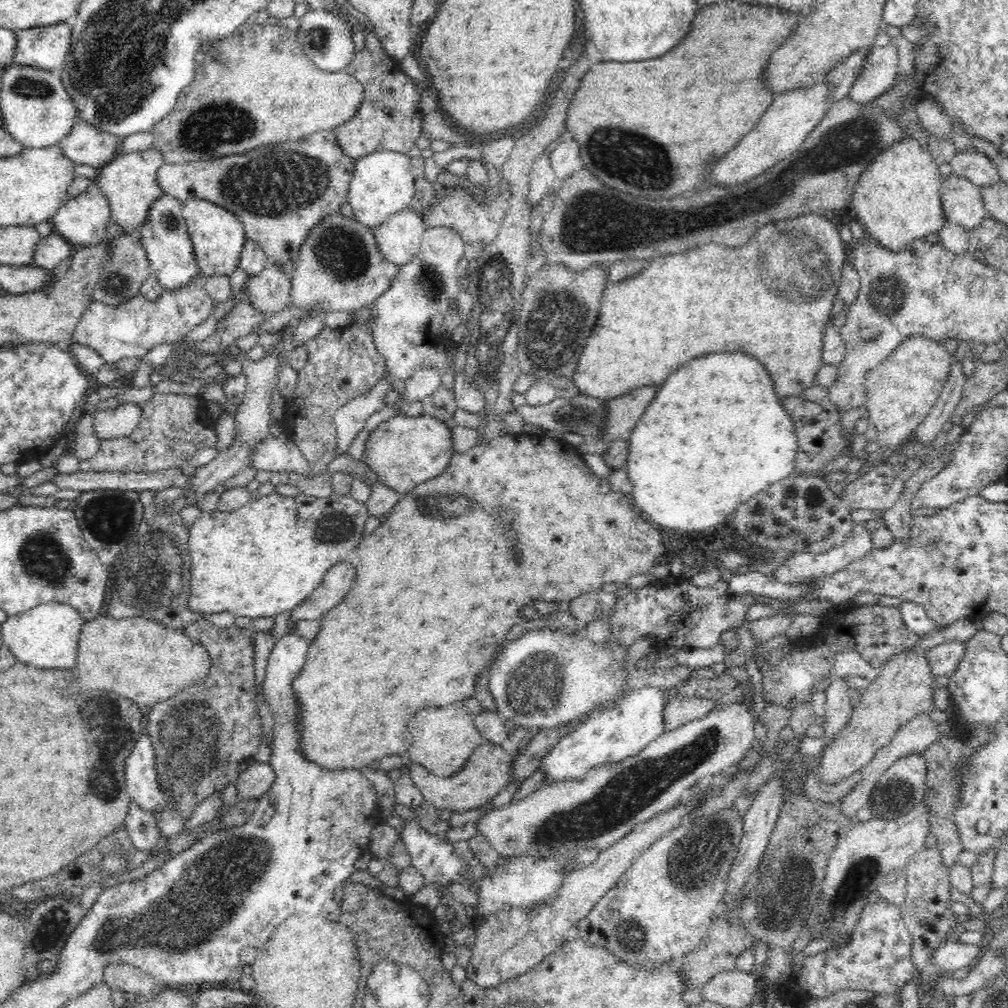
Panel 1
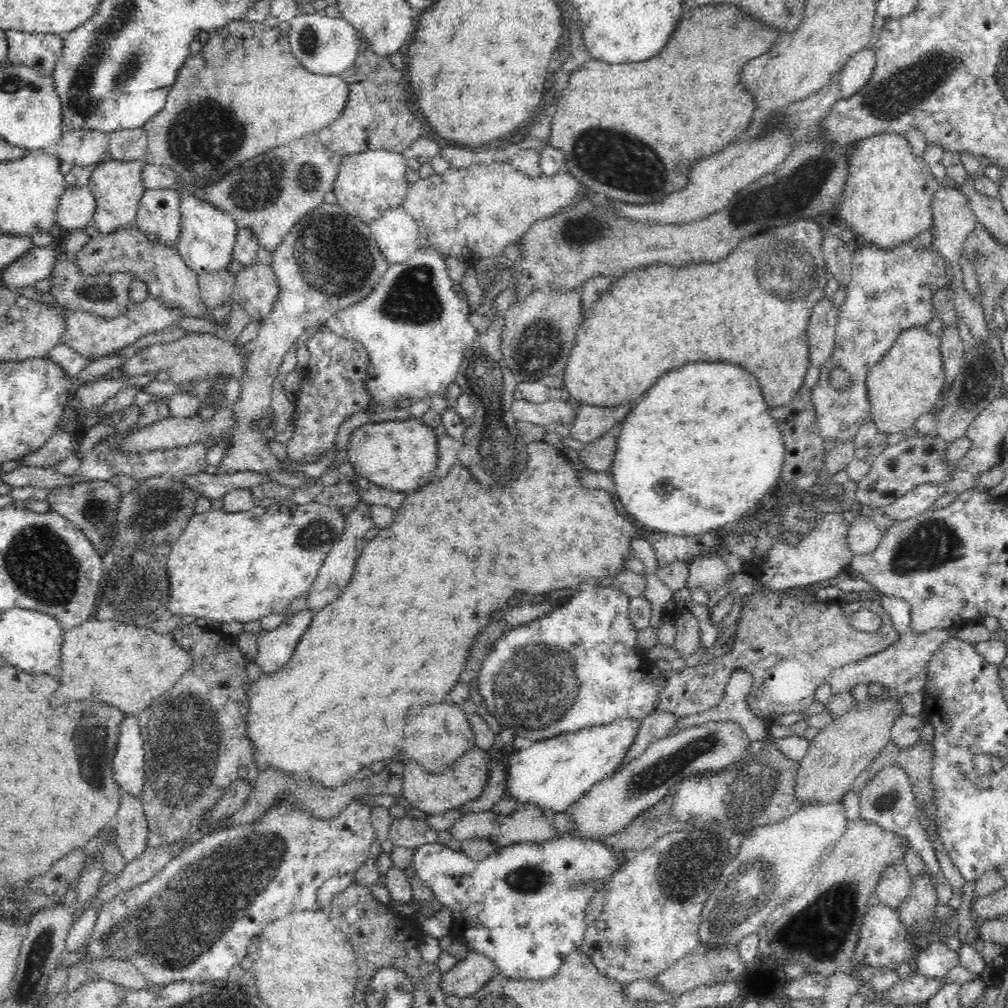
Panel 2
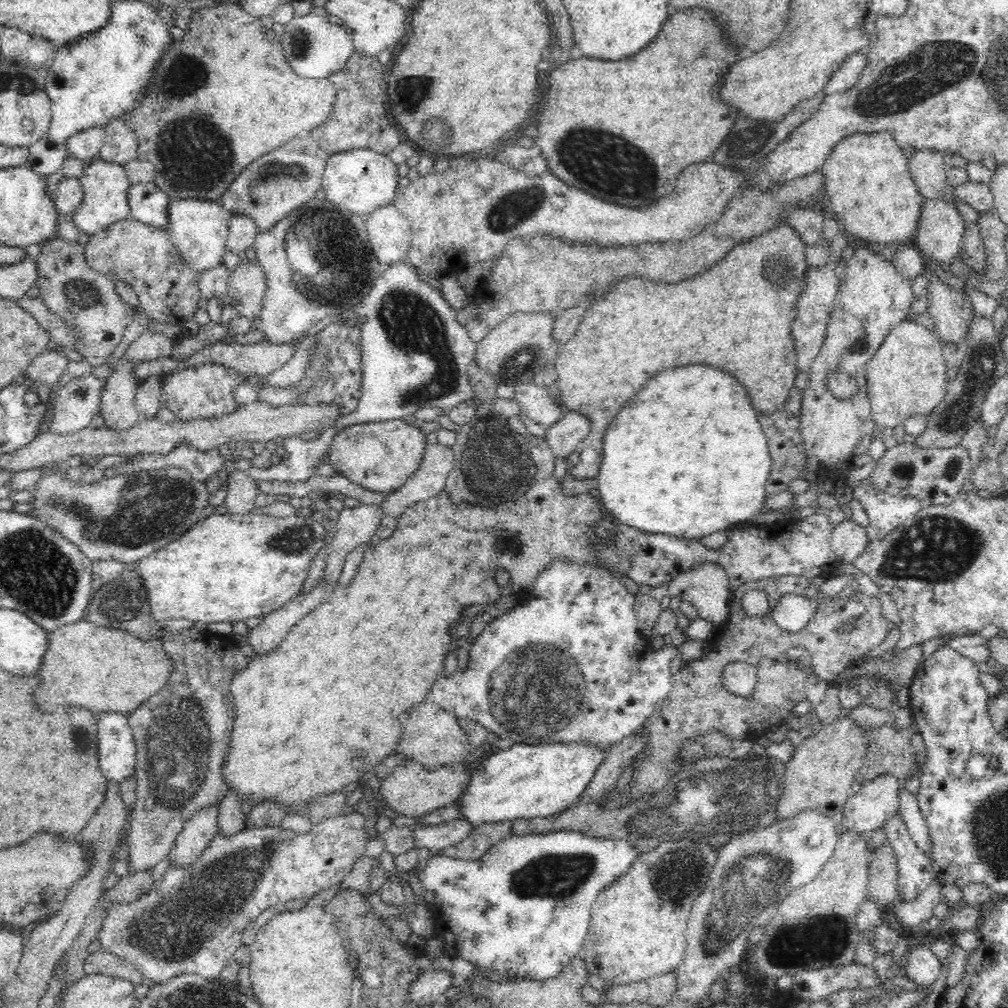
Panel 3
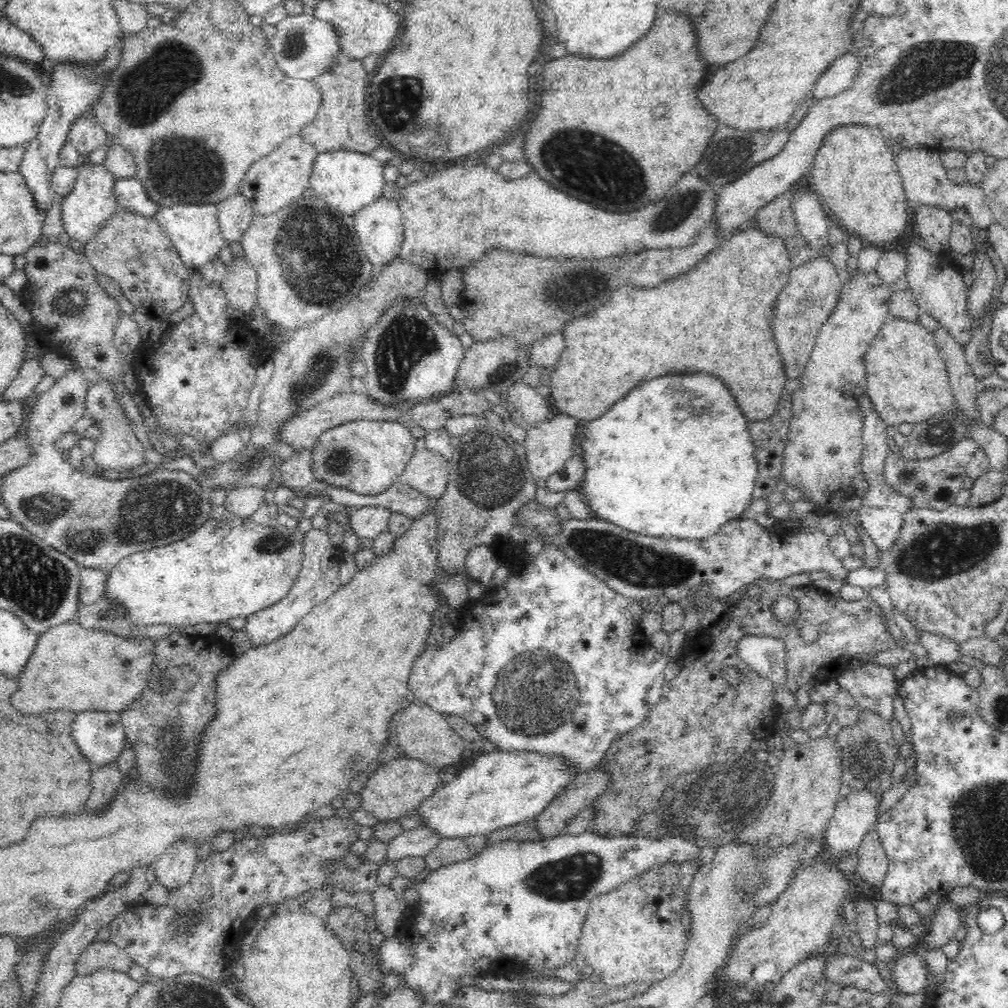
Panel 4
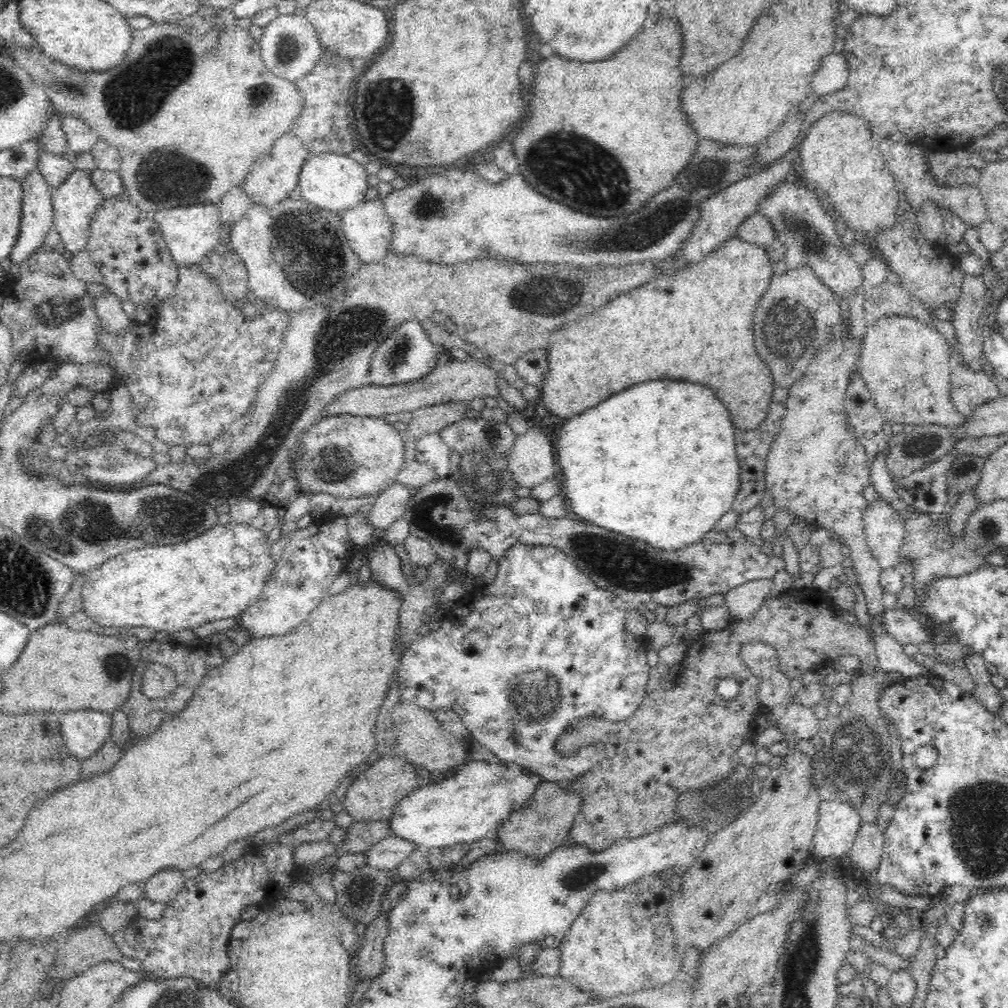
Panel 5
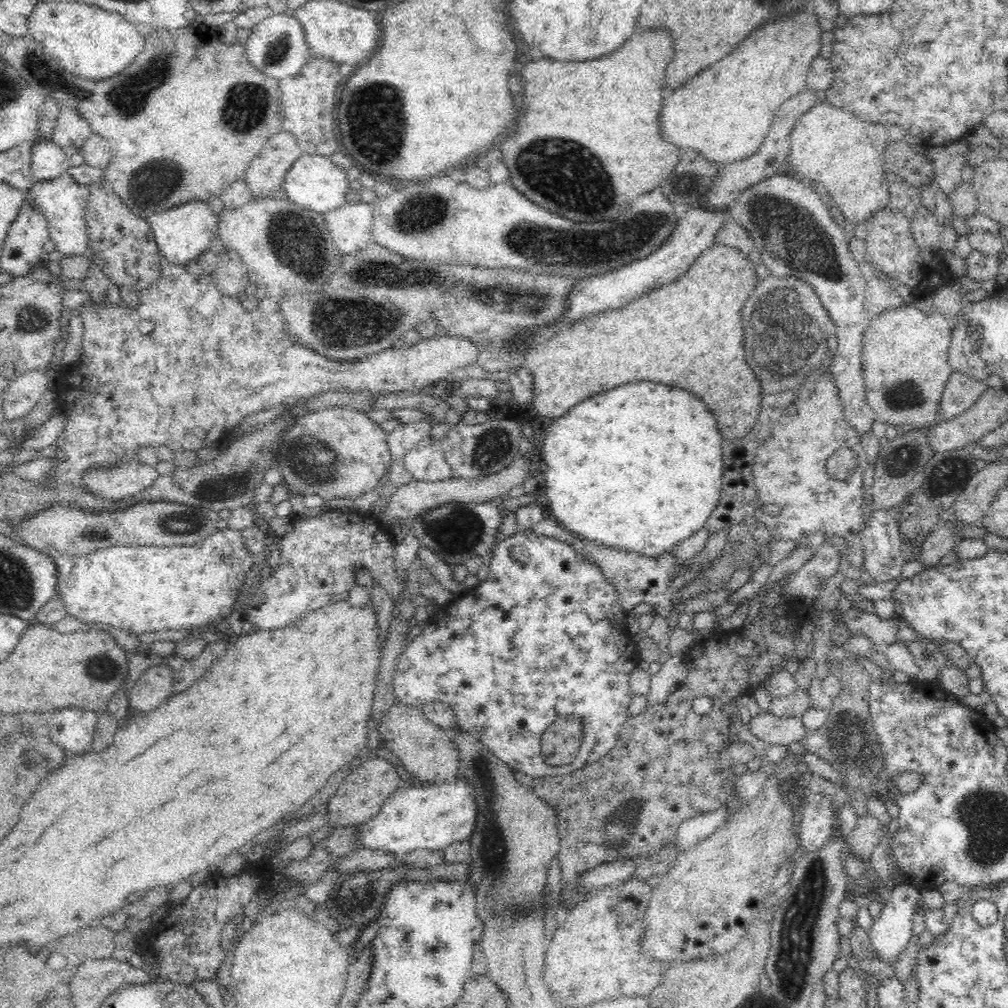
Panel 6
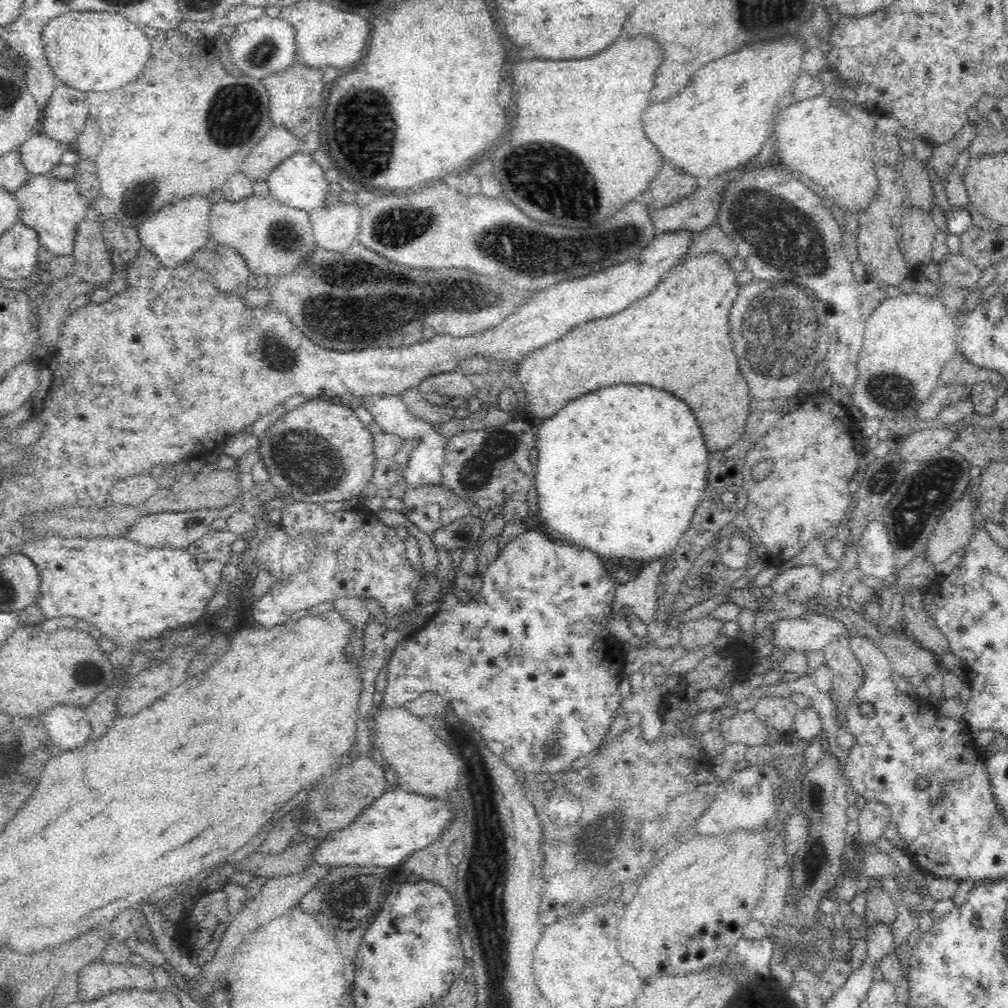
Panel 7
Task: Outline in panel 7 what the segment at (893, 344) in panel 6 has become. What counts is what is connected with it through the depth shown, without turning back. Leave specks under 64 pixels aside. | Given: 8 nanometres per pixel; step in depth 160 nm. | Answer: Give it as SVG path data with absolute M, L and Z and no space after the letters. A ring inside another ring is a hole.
M910 289L910 292L905 291L900 296L882 299L866 316L864 324L862 352L857 364L859 373L853 391L850 392L853 406L859 408L868 419L878 418L886 424L892 424L904 416L913 418L916 409L937 388L944 365L957 354L957 324L954 315L943 303L940 293L924 296L918 289Z

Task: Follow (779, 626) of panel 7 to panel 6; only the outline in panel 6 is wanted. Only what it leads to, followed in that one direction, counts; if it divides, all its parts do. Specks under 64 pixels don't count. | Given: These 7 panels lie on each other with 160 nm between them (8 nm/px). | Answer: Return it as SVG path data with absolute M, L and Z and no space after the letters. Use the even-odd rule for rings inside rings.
M851 607L843 616L841 621L851 636L868 637L881 648L897 642L898 625L902 621L899 614L890 619L882 619L874 613L858 611Z

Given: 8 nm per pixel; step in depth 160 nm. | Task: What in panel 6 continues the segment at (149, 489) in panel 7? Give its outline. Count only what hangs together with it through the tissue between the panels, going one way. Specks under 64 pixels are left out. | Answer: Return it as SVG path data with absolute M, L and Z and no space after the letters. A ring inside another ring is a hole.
M135 459L120 466L90 468L84 472L82 483L105 500L120 501L150 488L159 475L156 467Z

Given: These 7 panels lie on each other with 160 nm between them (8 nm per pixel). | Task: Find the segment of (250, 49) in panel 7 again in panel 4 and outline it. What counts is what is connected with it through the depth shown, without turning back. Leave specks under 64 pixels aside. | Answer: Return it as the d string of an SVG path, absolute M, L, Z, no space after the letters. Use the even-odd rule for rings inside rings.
M310 10L287 17L276 25L276 33L270 40L278 68L290 78L304 80L312 80L324 74L341 53L339 33L330 23L316 19Z

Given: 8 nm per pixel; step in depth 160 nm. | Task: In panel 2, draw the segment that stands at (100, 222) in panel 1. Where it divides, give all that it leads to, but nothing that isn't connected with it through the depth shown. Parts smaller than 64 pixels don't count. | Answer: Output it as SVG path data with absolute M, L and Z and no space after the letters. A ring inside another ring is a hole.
M66 186L57 206L57 223L64 229L65 234L74 230L86 231L90 222L94 222L96 199L88 186Z

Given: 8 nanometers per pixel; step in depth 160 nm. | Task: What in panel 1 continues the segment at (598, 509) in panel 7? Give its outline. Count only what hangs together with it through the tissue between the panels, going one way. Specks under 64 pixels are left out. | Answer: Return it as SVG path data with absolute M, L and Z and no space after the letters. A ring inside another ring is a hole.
M734 352L734 354L710 354L706 358L696 358L690 360L686 366L680 366L658 390L656 398L650 402L650 406L646 408L646 414L642 414L642 418L635 422L632 434L629 440L629 453L624 468L627 477L633 484L632 495L630 496L632 503L640 511L640 513L652 524L664 526L666 529L683 530L684 532L697 532L706 530L710 526L720 526L724 522L728 522L738 506L751 500L756 494L762 493L770 485L781 481L783 478L796 474L795 458L797 453L797 436L795 426L790 415L783 409L781 399L774 392L774 382L768 372L764 370L764 366L752 358L746 356L742 352Z

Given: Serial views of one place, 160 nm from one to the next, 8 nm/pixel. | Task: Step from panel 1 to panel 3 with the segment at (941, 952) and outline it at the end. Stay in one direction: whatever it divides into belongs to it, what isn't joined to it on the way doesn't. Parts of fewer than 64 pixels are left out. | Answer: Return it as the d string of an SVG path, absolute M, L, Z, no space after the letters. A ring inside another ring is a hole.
M916 946L908 949L901 974L920 985L930 987L941 974L941 964L929 947Z

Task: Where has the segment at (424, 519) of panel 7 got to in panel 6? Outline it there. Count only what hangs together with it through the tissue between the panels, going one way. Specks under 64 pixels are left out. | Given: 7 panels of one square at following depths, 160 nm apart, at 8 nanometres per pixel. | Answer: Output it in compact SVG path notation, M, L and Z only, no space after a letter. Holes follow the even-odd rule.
M520 453L514 462L505 468L504 470L498 470L494 474L488 474L488 476L478 476L476 478L457 478L446 479L443 481L419 481L412 479L409 483L403 484L397 488L397 491L391 496L390 501L383 508L383 511L378 516L379 522L386 527L389 524L389 520L392 518L404 518L408 522L414 520L414 518L420 518L422 514L426 514L428 510L434 510L434 508L445 506L447 503L484 503L502 497L503 494L511 492L512 488L520 486L528 476L528 472L533 472L536 475L536 466L534 465L536 460L533 459L533 463L522 459Z

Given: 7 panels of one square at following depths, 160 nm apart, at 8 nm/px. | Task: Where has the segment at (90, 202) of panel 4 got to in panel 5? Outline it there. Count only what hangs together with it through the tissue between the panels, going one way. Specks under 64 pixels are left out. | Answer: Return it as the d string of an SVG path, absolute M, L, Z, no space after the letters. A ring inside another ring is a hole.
M74 169L69 177L57 187L51 187L53 200L53 228L58 231L66 251L77 254L87 249L90 240L90 223L94 220L94 213L105 201L103 194L93 185L91 171Z

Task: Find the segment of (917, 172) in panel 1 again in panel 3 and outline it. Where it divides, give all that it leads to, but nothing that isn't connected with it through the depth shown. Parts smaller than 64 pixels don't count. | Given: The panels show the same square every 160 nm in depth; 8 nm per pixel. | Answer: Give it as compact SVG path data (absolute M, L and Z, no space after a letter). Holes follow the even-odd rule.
M887 131L880 133L854 133L842 138L826 158L820 171L824 175L825 194L830 198L836 221L842 226L844 239L860 238L871 246L884 247L911 241L918 230L920 213L926 198L917 189L913 179L913 165L902 153L894 135Z

